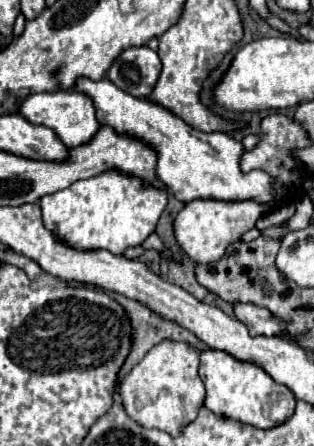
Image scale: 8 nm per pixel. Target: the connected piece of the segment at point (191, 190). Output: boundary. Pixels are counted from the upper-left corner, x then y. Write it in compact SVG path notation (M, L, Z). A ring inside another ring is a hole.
M80 77L76 79L72 89L88 95L94 101L96 119L100 125L110 125L118 135L136 137L138 141L150 145L156 151L158 157L156 175L174 193L178 201L188 203L192 199L222 199L222 201L254 199L258 203L266 203L282 195L282 191L274 189L272 177L268 173L258 169L250 173L240 171L238 161L240 155L244 153L244 147L234 137L220 131L206 133L194 129L166 107L148 99L132 97L122 89L118 89L106 77L100 81Z

